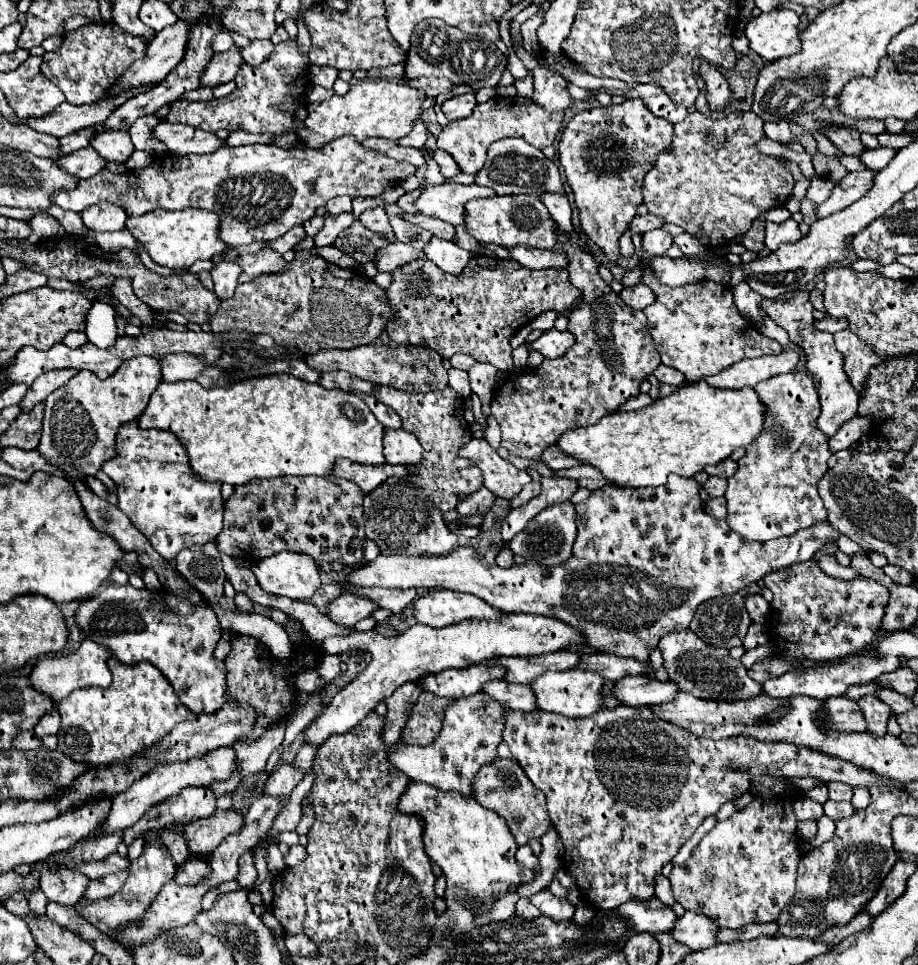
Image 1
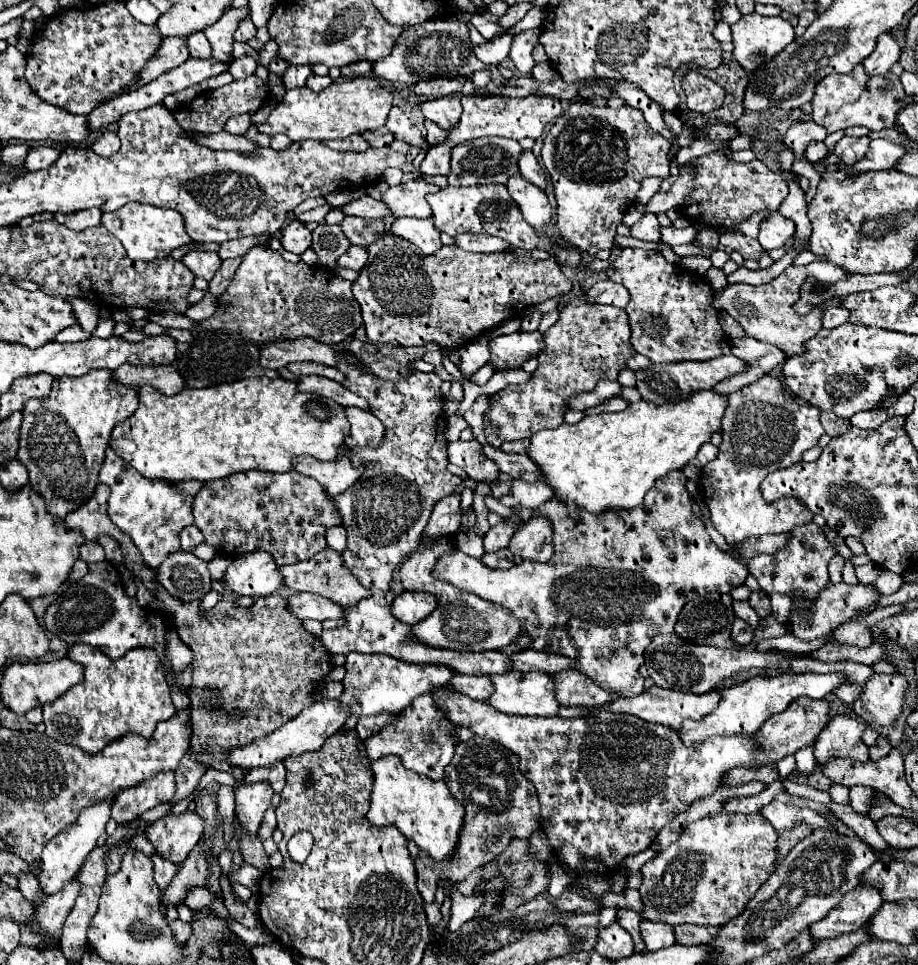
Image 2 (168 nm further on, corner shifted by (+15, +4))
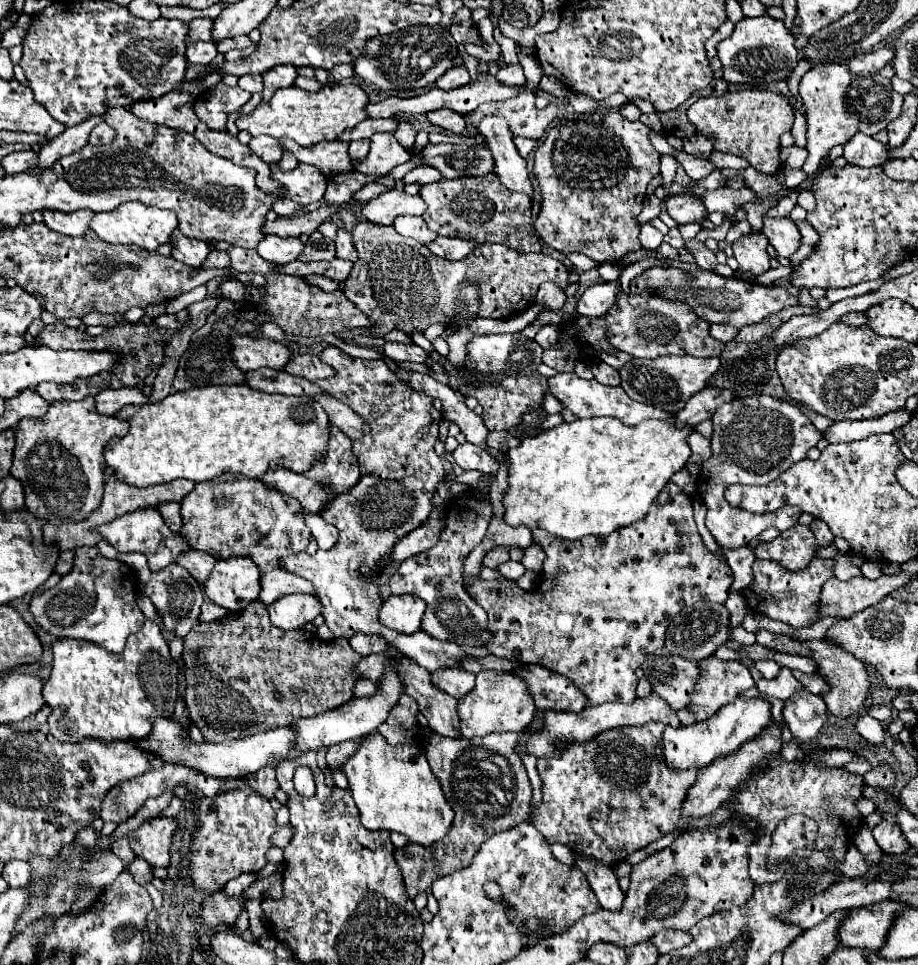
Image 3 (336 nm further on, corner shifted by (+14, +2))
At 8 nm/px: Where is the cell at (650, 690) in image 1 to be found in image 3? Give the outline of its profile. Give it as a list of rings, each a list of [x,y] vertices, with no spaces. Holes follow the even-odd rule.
[[[522,665],[522,671],[512,671],[520,679],[526,679],[526,689],[534,695],[534,703],[540,711],[582,711],[586,697],[582,691],[554,671],[542,665]]]

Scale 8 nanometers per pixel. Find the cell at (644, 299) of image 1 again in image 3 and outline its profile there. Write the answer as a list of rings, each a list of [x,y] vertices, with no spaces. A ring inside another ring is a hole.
[[[596,283],[588,287],[576,303],[576,311],[584,317],[602,317],[614,305],[616,295],[620,291],[620,283]]]

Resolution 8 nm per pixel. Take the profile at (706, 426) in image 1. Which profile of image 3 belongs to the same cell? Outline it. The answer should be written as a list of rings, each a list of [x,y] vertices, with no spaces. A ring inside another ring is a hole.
[[[592,417],[578,419],[572,423],[560,423],[542,435],[524,437],[518,447],[508,451],[510,473],[508,489],[504,491],[504,523],[516,527],[526,525],[528,529],[544,529],[566,541],[576,541],[584,535],[608,535],[618,527],[626,527],[638,519],[644,519],[648,507],[658,497],[668,479],[680,471],[688,457],[690,447],[686,437],[694,429],[674,427],[674,417],[660,421],[648,419],[634,427],[624,425],[614,417]]]

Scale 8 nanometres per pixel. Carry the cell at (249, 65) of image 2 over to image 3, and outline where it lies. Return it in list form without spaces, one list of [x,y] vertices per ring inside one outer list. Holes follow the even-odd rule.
[[[242,75],[238,85],[248,93],[262,93],[262,75]]]

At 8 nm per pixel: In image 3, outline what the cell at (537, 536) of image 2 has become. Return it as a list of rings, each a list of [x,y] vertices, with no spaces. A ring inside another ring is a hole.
[[[532,543],[526,551],[524,551],[524,559],[522,559],[522,565],[528,569],[528,571],[534,571],[536,575],[540,575],[542,573],[542,561],[544,561],[544,551],[536,545],[536,543]]]

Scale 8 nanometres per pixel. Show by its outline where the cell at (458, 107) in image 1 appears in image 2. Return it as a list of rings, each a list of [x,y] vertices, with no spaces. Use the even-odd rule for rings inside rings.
[[[449,95],[449,97],[439,97],[433,101],[425,101],[421,105],[421,111],[427,119],[431,119],[433,123],[437,123],[441,129],[449,129],[453,125],[457,125],[457,119],[461,117],[461,103],[457,95]]]

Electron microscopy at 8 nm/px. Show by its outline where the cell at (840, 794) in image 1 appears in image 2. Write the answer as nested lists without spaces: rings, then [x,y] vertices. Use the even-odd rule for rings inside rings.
[[[835,783],[835,785],[831,785],[831,787],[829,787],[829,795],[831,795],[831,799],[833,799],[833,801],[847,803],[847,801],[849,801],[849,787]]]

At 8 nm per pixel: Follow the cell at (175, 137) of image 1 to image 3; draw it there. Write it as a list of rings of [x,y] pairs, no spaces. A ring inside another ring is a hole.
[[[268,135],[254,137],[248,147],[250,147],[250,151],[254,151],[266,163],[278,163],[284,155],[284,147],[278,143],[278,139],[268,137]]]

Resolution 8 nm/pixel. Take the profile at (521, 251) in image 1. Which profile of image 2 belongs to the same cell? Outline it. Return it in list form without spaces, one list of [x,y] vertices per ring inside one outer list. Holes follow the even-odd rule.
[[[463,233],[455,237],[457,247],[473,253],[501,253],[501,251],[511,251],[513,247],[507,241],[501,241],[499,237],[489,237],[489,235],[471,235]]]

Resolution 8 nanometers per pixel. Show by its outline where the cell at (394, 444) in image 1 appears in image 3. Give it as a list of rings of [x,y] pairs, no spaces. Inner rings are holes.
[[[318,395],[316,399],[318,399],[318,403],[322,403],[322,409],[326,411],[330,425],[338,427],[350,439],[360,439],[366,431],[370,431],[366,421],[360,419],[360,415],[354,415],[354,411],[348,405],[344,405],[342,401],[338,401],[330,395]]]

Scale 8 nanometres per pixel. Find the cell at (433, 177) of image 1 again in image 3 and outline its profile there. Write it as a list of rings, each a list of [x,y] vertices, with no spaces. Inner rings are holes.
[[[400,121],[394,133],[396,133],[398,143],[400,143],[404,149],[408,149],[408,147],[414,143],[414,139],[416,139],[416,129],[414,129],[408,121]]]

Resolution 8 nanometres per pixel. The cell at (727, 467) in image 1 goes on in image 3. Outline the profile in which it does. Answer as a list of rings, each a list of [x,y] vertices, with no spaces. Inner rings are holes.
[[[692,431],[692,433],[690,433],[688,443],[690,443],[690,449],[692,449],[690,461],[702,463],[702,461],[706,461],[706,459],[712,455],[712,449],[710,449],[710,439],[706,439],[704,435],[700,435],[698,431]]]

